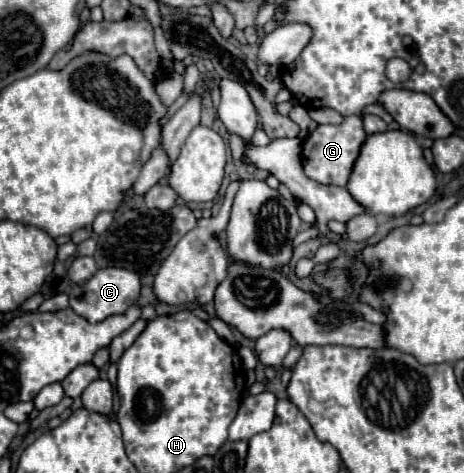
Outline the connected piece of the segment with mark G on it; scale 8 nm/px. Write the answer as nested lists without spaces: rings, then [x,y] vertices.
[[[357,115],[345,117],[339,125],[319,125],[303,143],[305,175],[317,183],[345,187],[365,139],[367,133],[363,131],[363,119]]]

